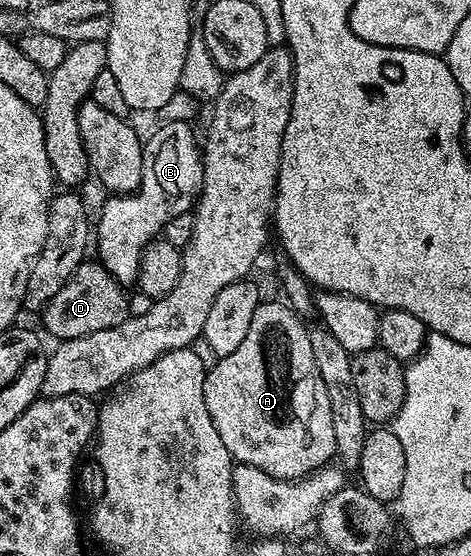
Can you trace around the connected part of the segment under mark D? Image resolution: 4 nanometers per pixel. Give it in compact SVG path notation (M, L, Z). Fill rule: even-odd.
M84 261L78 266L76 273L72 273L72 277L66 282L64 289L60 289L60 293L56 293L56 297L52 297L49 305L41 308L42 323L46 326L47 331L45 334L47 336L49 336L48 334L55 335L55 340L61 341L84 337L88 333L100 333L100 329L112 329L112 325L120 325L125 319L130 318L129 300L130 295L127 288L123 284L117 283L112 277L112 273L108 273L108 269L104 269L97 261Z

